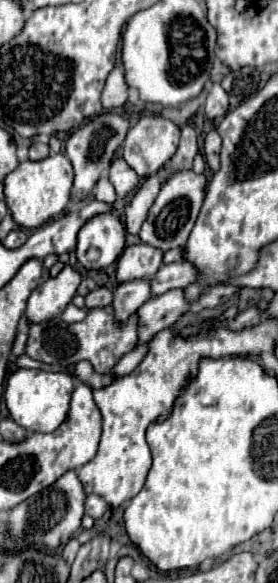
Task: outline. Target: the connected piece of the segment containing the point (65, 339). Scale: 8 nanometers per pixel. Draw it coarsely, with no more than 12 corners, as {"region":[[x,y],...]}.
{"region":[[114,308],[86,320],[32,324],[26,354],[72,368],[88,360],[112,374],[138,344],[138,314],[124,324]]}

